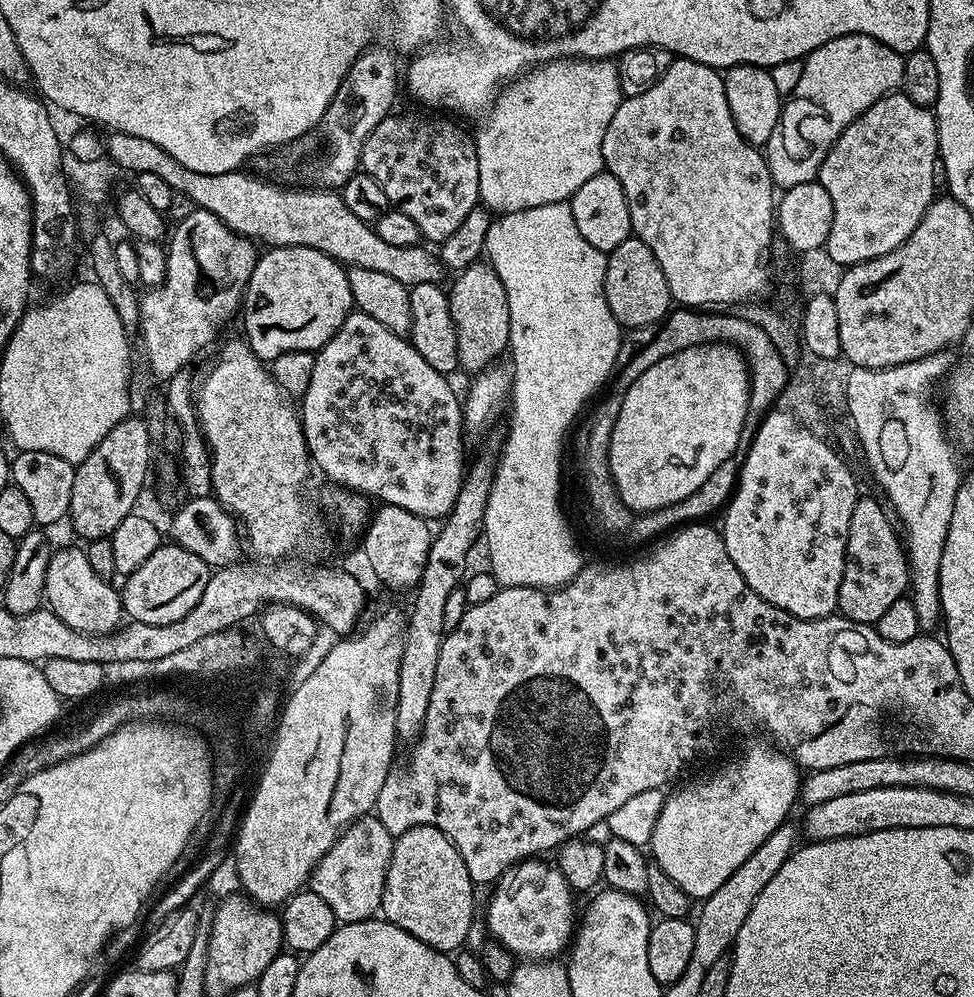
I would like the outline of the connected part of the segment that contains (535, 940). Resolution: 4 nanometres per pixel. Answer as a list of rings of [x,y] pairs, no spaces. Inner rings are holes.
[[[529,858],[512,865],[500,875],[491,889],[492,897],[488,900],[488,928],[492,931],[491,939],[501,944],[514,957],[524,962],[541,958],[556,958],[560,951],[569,947],[574,936],[574,925],[578,920],[578,908],[572,905],[574,890],[566,882],[555,863],[547,864],[544,858]]]

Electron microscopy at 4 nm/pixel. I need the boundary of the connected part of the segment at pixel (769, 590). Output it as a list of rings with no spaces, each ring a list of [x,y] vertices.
[[[772,410],[764,417],[740,468],[736,491],[723,509],[722,535],[730,562],[738,566],[750,590],[800,620],[821,620],[837,611],[850,518],[854,514],[858,493],[856,480],[847,462],[839,456],[841,453],[807,427],[807,423],[785,410]]]

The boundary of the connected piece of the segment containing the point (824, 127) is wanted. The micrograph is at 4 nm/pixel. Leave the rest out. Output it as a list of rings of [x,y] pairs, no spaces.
[[[839,36],[826,42],[826,46],[818,46],[818,50],[811,52],[804,60],[798,86],[794,86],[791,96],[783,101],[780,124],[776,127],[776,132],[770,134],[766,145],[766,159],[773,185],[783,190],[816,180],[820,175],[820,164],[836,139],[844,133],[846,126],[850,126],[854,118],[870,110],[874,102],[900,88],[903,65],[904,56],[901,53],[890,50],[890,46],[869,36]]]

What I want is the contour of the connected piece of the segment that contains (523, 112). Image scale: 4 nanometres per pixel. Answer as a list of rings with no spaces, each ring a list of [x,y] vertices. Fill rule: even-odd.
[[[565,58],[551,60],[549,64],[541,64],[527,69],[516,77],[507,86],[501,87],[500,95],[496,103],[488,109],[483,117],[484,125],[474,132],[476,141],[476,153],[478,154],[478,172],[484,172],[484,185],[480,187],[480,204],[487,208],[489,213],[503,214],[505,212],[517,212],[518,210],[530,210],[530,206],[546,206],[550,202],[568,202],[585,182],[590,182],[599,172],[605,171],[602,158],[602,138],[606,138],[606,126],[610,126],[610,118],[614,118],[614,110],[618,110],[622,99],[620,79],[616,69],[616,60],[581,60],[579,58]]]

